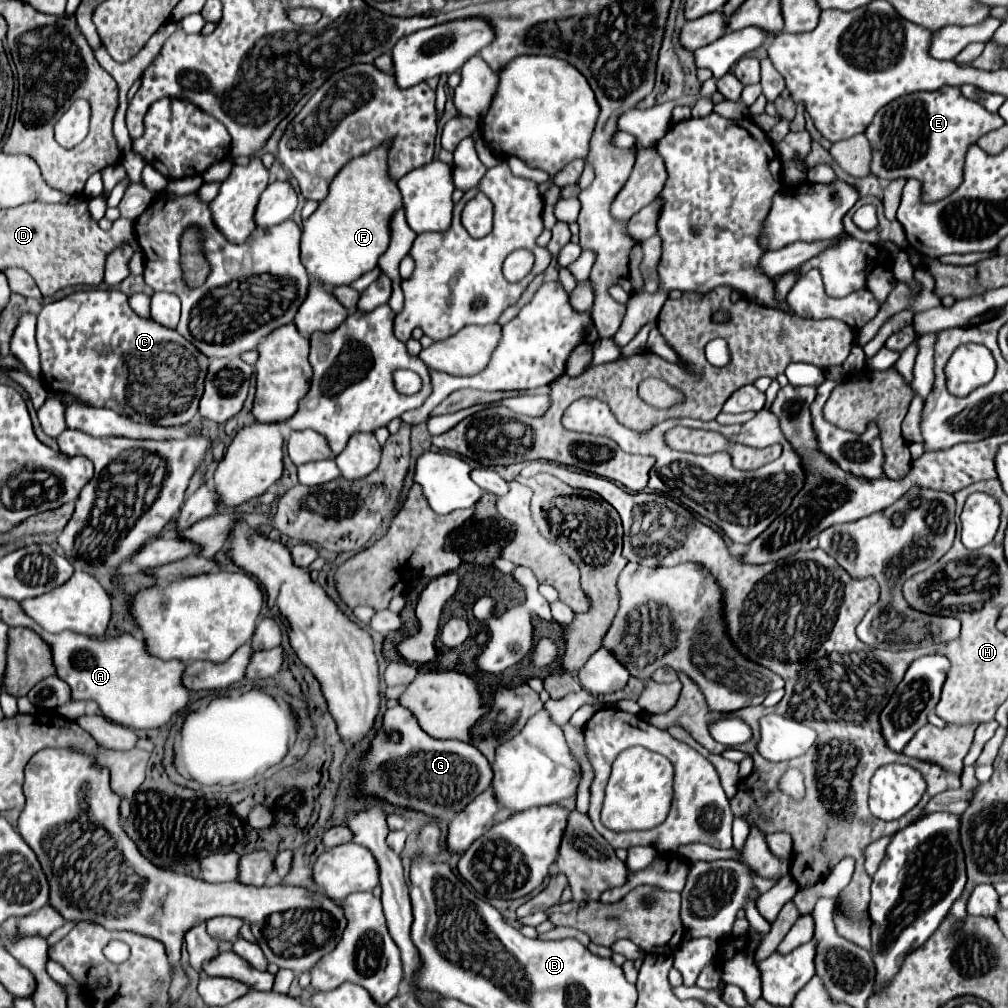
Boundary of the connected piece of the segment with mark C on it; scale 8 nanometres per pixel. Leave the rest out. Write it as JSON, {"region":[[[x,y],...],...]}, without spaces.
{"region":[[[80,290],[58,302],[46,304],[38,314],[36,342],[40,350],[42,382],[52,394],[66,392],[90,406],[110,408],[134,422],[156,426],[184,426],[198,414],[210,360],[176,330],[134,314],[128,306],[128,296],[120,290]]]}

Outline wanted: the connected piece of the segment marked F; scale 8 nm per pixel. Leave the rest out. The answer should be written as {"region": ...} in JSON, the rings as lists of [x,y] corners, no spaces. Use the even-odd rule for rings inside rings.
{"region":[[[384,142],[382,146],[350,160],[332,180],[330,192],[320,202],[318,210],[308,220],[304,220],[300,250],[306,272],[328,288],[352,284],[354,280],[358,280],[362,274],[372,270],[378,264],[378,258],[386,252],[390,242],[390,220],[400,208],[404,208],[402,194],[396,182],[388,176],[388,142]]]}

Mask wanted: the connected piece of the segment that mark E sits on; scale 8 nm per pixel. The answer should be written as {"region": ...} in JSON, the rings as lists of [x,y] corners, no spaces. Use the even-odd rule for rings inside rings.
{"region":[[[958,86],[900,96],[880,108],[866,130],[872,148],[870,170],[884,180],[916,178],[922,182],[922,192],[926,196],[922,202],[938,202],[962,184],[966,150],[976,144],[980,136],[1000,126],[1004,126],[1000,114],[992,114],[980,104],[970,102],[962,96]]]}

